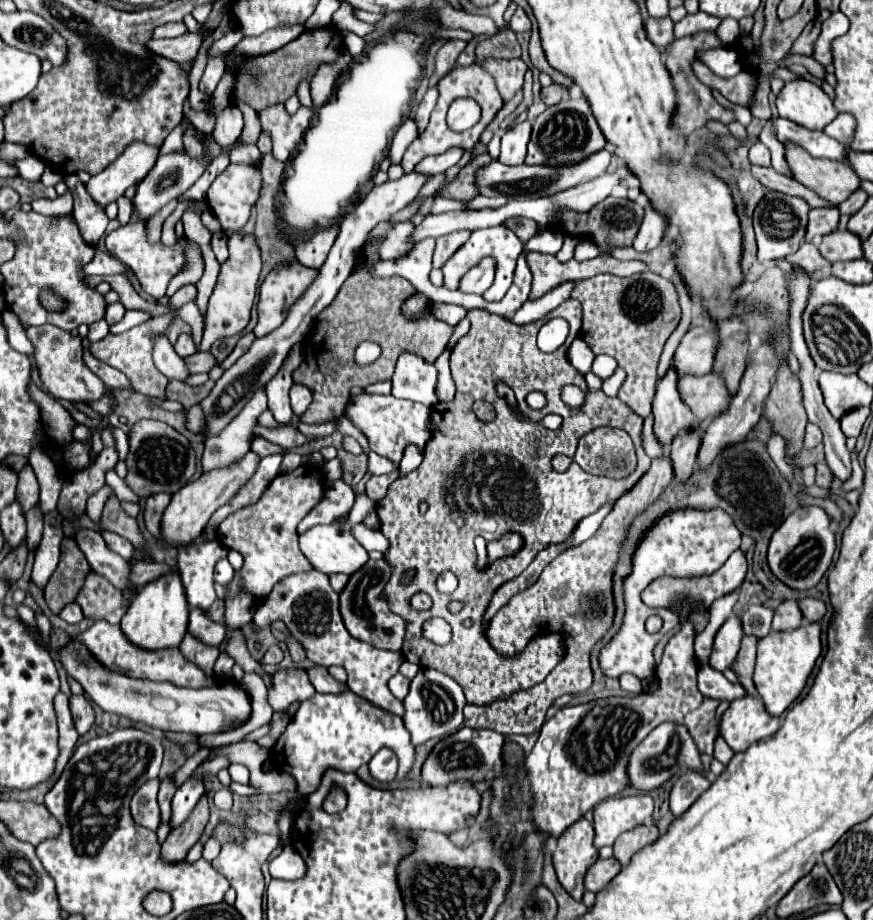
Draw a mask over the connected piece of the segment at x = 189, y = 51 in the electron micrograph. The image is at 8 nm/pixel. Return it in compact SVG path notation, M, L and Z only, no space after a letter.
M184 34L180 38L170 38L170 40L150 40L146 42L146 48L156 54L162 56L166 60L172 60L176 64L182 62L190 62L196 58L198 50L202 46L202 38L198 34Z

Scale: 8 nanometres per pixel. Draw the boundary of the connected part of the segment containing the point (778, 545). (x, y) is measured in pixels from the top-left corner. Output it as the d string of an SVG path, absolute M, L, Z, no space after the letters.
M800 506L796 508L778 530L772 534L768 548L770 570L788 586L796 590L812 588L820 582L828 570L834 554L834 532L830 528L830 516L824 514L820 506Z

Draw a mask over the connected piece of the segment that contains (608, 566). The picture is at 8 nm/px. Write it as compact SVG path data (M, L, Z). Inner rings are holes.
M664 448L662 458L654 458L650 470L640 478L640 482L624 494L616 508L604 518L600 528L594 532L592 538L564 550L556 560L552 560L540 574L540 578L528 586L526 590L518 592L510 598L506 606L502 606L496 616L490 620L488 636L496 650L504 656L518 654L526 640L532 640L540 634L556 632L562 636L566 646L564 660L546 676L544 682L536 684L530 690L522 690L522 694L514 694L512 698L492 702L488 706L472 706L464 708L464 726L470 728L492 728L504 736L512 734L530 734L544 724L546 710L550 704L562 696L572 692L584 692L592 684L590 676L590 650L594 642L598 642L608 628L612 626L614 618L614 600L612 600L612 566L618 558L618 544L626 534L628 524L632 518L642 512L650 502L654 502L662 490L672 482L674 470L668 448Z

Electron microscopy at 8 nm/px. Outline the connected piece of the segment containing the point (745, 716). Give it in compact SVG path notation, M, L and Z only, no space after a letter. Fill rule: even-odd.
M744 696L732 700L730 708L722 716L720 734L734 752L744 752L750 744L776 734L780 718L764 710L762 698Z

